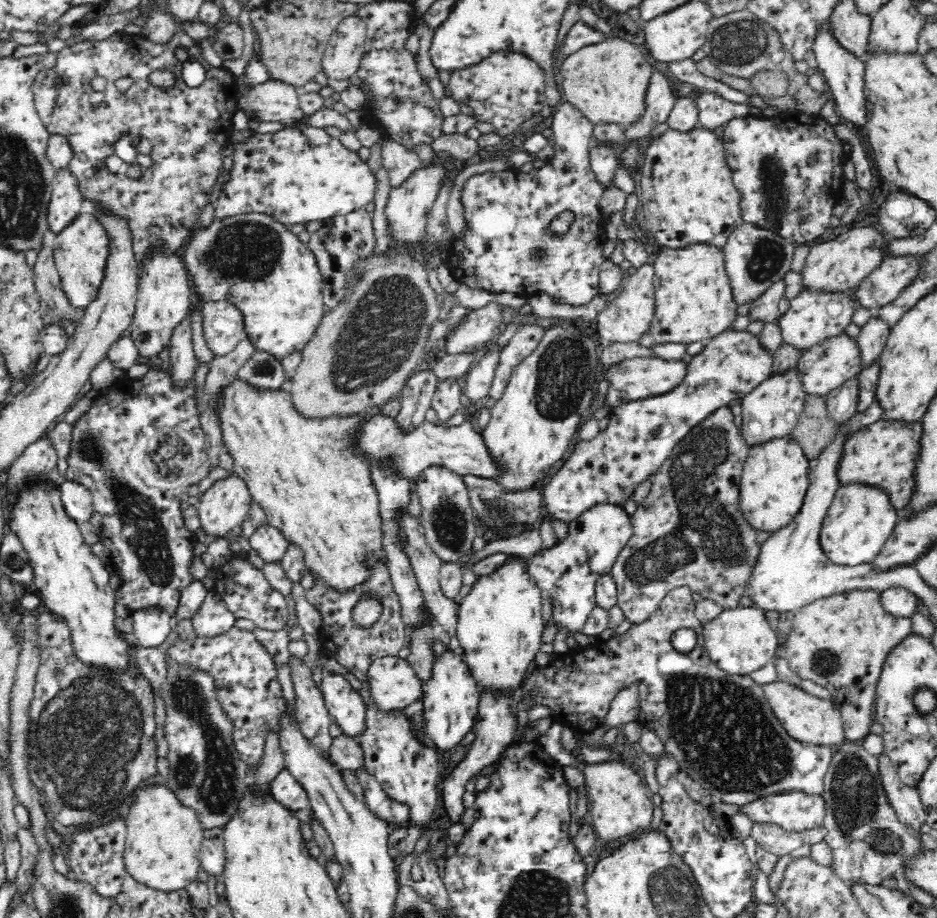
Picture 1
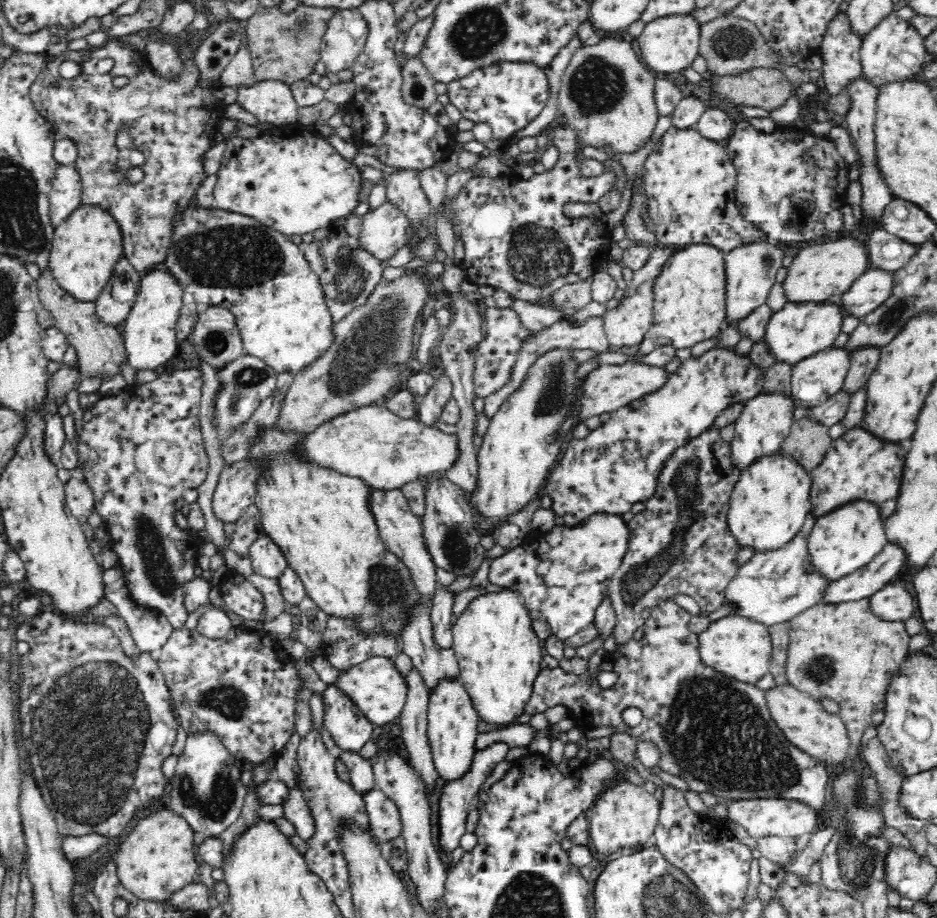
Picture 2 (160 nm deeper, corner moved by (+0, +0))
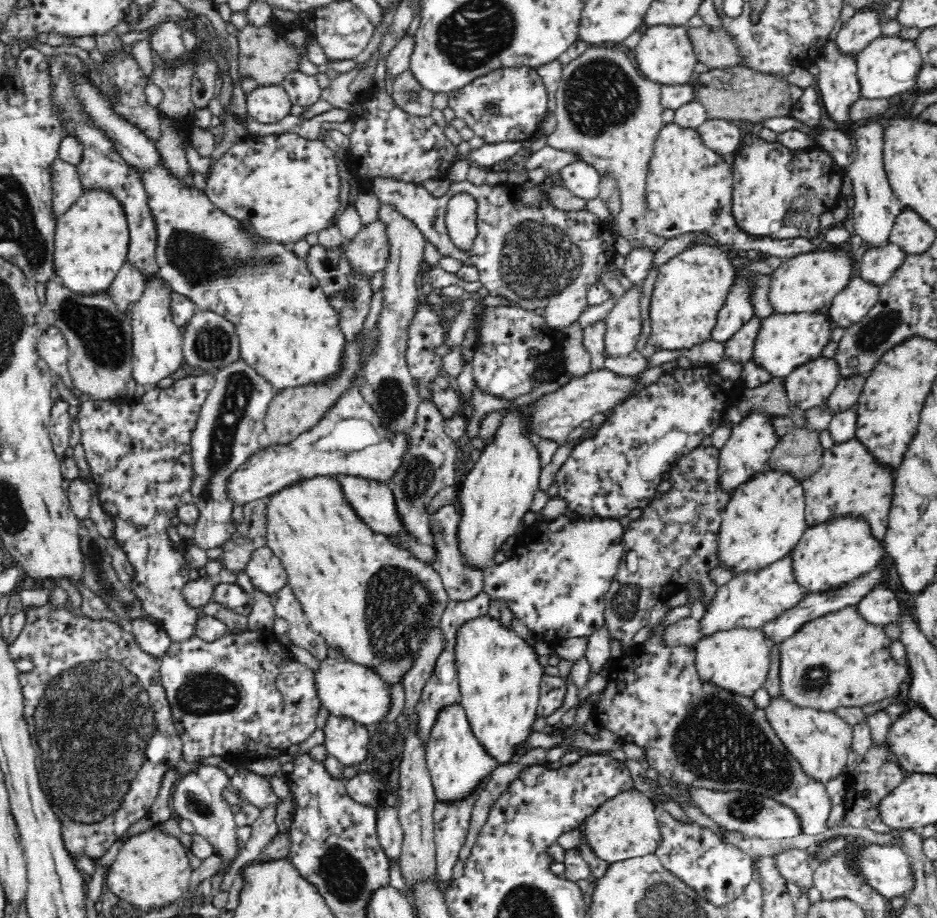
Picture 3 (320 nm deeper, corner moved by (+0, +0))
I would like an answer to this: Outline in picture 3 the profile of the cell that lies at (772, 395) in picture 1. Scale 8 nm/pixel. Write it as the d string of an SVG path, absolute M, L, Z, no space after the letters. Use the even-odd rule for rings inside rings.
M752 411L746 416L742 416L741 421L734 425L730 438L720 449L721 468L721 486L729 492L734 492L740 484L748 482L754 474L766 470L770 454L772 454L780 436L776 434L774 422L772 422L773 414L760 411Z

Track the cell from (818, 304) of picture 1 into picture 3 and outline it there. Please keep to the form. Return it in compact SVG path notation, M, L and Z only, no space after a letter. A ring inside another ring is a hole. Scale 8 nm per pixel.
M826 310L790 311L789 313L772 313L762 320L753 358L756 363L768 369L772 376L787 377L801 364L810 362L822 354L830 342L835 327Z

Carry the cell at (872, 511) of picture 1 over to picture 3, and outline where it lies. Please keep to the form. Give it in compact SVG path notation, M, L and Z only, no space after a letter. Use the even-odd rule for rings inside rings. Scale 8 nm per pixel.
M840 515L810 526L798 545L790 552L794 559L794 575L806 594L833 589L842 583L870 572L884 558L882 541L873 534L864 515Z

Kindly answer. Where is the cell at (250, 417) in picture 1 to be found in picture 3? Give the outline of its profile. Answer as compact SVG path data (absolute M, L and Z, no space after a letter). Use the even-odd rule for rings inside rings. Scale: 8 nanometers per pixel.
M314 476L314 478L306 478L306 480L300 480L300 482L294 482L294 484L290 484L290 486L284 486L282 490L278 490L276 494L272 494L272 496L265 499L266 500L266 516L265 516L265 523L266 523L266 529L267 529L267 542L266 545L274 551L274 554L278 556L278 558L282 561L282 565L284 565L284 568L287 572L288 577L288 583L292 589L294 589L294 594L298 596L298 599L300 600L300 603L302 604L303 610L305 611L305 614L307 615L307 623L309 624L309 628L311 628L313 631L316 631L316 633L320 633L320 636L324 637L326 639L326 644L329 646L328 656L335 656L333 653L337 654L338 651L340 653L344 653L346 657L348 657L348 660L352 662L356 662L358 664L362 664L364 666L369 666L370 668L378 671L388 683L394 685L400 680L402 680L403 674L412 666L412 661L414 658L416 658L416 655L418 654L418 651L420 650L420 642L422 642L422 639L424 638L424 635L427 632L430 632L431 628L437 627L438 624L441 622L441 617L446 609L446 606L448 605L448 602L451 600L451 598L448 596L448 592L446 592L446 589L443 585L443 580L441 579L441 576L433 569L432 565L418 559L415 557L411 552L405 551L402 548L398 548L396 544L392 543L391 541L388 541L386 537L384 537L382 534L377 534L374 532L374 530L371 530L368 527L368 524L364 522L364 519L360 517L360 515L357 514L357 510L353 507L353 504L349 502L349 498L347 498L347 495L345 494L345 488L343 488L343 484L341 483L341 480L339 480L339 477L332 476Z

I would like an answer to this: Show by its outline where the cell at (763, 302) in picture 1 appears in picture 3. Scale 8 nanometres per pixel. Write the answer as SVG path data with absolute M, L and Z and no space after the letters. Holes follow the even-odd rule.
M753 316L745 322L726 342L723 358L729 358L732 362L744 364L749 358L753 358L754 344L758 338L758 332L762 324L760 316Z

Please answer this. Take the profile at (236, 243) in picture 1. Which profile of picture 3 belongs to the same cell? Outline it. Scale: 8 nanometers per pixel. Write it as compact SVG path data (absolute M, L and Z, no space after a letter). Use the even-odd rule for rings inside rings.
M76 76L74 91L84 109L90 113L95 126L109 132L120 156L142 171L149 204L158 227L156 261L160 277L173 292L188 297L200 311L216 311L232 321L238 333L241 358L266 377L276 390L315 383L331 377L341 365L345 334L339 327L336 310L329 303L329 298L318 284L316 276L311 274L307 262L300 259L294 251L286 250L282 243L250 231L240 219L226 214L214 205L204 191L171 176L159 164L155 146L148 137L114 114L111 104L85 78Z

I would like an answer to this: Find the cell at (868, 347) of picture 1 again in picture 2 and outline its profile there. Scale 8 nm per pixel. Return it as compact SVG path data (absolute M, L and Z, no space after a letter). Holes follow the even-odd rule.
M862 345L851 352L850 370L842 389L854 392L869 381L870 375L878 366L881 347L878 345Z

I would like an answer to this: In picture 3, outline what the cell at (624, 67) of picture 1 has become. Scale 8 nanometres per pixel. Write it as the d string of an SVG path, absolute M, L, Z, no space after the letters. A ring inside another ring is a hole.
M618 44L589 46L588 49L568 62L562 69L562 78L556 91L555 130L542 142L551 147L572 151L580 155L580 160L592 163L602 176L610 172L618 179L620 187L621 211L618 214L619 228L616 235L629 240L632 248L645 248L656 252L667 239L650 232L646 224L646 177L655 142L660 130L665 126L661 103L661 84L654 82L636 70L626 52Z

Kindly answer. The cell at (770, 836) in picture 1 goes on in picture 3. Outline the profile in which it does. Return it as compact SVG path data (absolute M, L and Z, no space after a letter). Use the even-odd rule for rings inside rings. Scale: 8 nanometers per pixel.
M788 848L774 854L777 871L784 879L794 881L800 892L810 889L813 884L813 869L808 866L808 850Z

